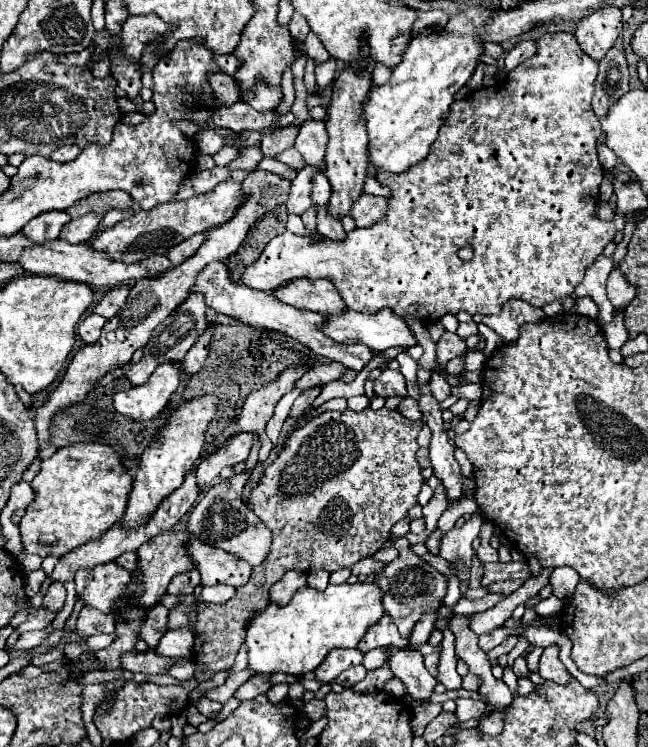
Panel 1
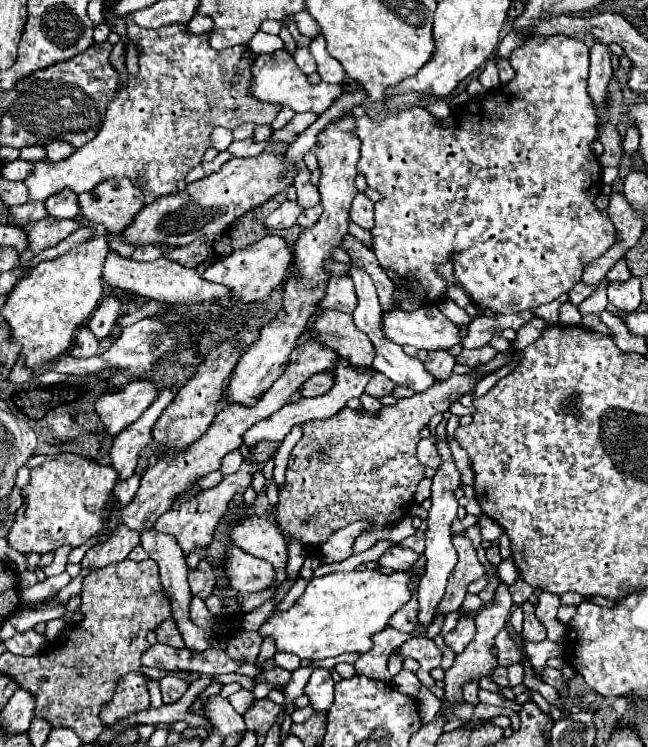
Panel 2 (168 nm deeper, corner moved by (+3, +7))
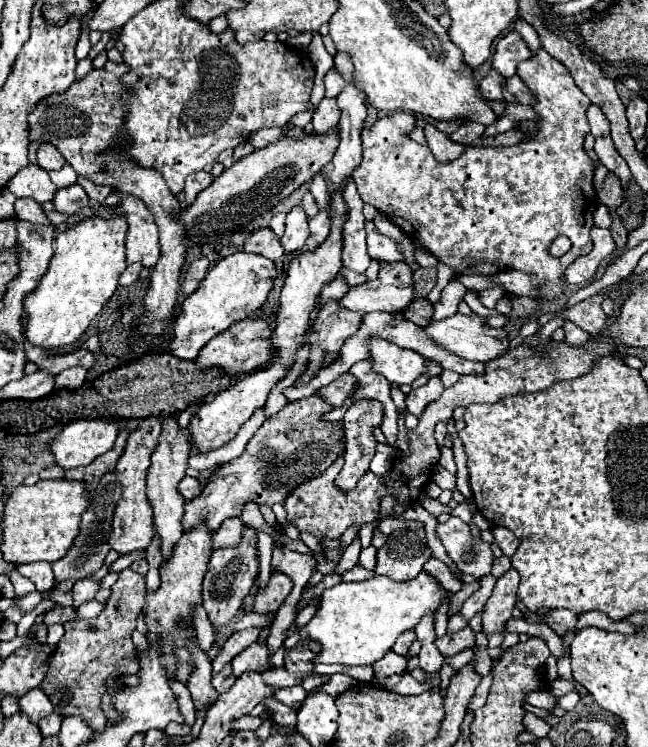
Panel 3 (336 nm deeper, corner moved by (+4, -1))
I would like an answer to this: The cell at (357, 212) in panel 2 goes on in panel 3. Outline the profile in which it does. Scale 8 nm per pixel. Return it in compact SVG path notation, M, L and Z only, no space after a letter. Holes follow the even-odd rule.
M366 222L366 234L368 234L368 254L372 260L378 262L406 262L402 248L396 240L382 236L374 222Z

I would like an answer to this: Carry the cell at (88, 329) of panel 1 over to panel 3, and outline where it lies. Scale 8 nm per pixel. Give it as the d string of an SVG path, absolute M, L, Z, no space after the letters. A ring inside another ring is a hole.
M72 368L72 370L64 370L62 374L56 376L56 388L54 390L76 390L80 388L80 384L84 384L86 378L86 370L84 368Z

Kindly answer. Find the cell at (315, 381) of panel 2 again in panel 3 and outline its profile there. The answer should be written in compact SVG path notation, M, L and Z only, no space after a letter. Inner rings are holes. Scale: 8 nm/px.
M344 372L344 378L334 380L332 384L324 386L318 396L324 396L324 400L336 408L344 404L344 400L352 398L352 392L356 390L356 378L350 372Z

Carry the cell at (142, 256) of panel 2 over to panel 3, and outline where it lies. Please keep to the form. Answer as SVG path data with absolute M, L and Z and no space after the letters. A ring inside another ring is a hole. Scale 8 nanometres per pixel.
M132 264L132 266L128 266L128 268L122 272L122 276L120 276L120 286L130 286L132 282L136 282L138 276L140 276L140 270L142 270L142 264Z

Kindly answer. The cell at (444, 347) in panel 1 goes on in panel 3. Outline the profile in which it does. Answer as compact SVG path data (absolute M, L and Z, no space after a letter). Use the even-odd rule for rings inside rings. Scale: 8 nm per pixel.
M432 376L422 388L416 388L406 396L406 410L414 416L420 416L424 408L430 402L434 402L442 392L444 392L444 386L440 382L440 376Z

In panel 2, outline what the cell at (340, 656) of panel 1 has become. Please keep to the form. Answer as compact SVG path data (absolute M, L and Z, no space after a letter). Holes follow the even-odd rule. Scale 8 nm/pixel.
M313 668L313 674L305 686L305 694L317 712L327 712L333 704L333 684L335 682L327 668Z

